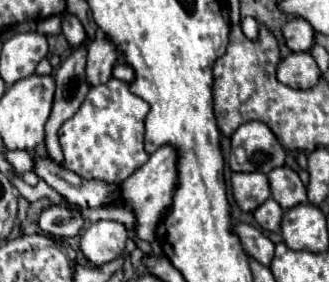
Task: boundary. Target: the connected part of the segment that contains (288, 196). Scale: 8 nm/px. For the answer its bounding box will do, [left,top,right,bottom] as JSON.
[269,165,307,209]

